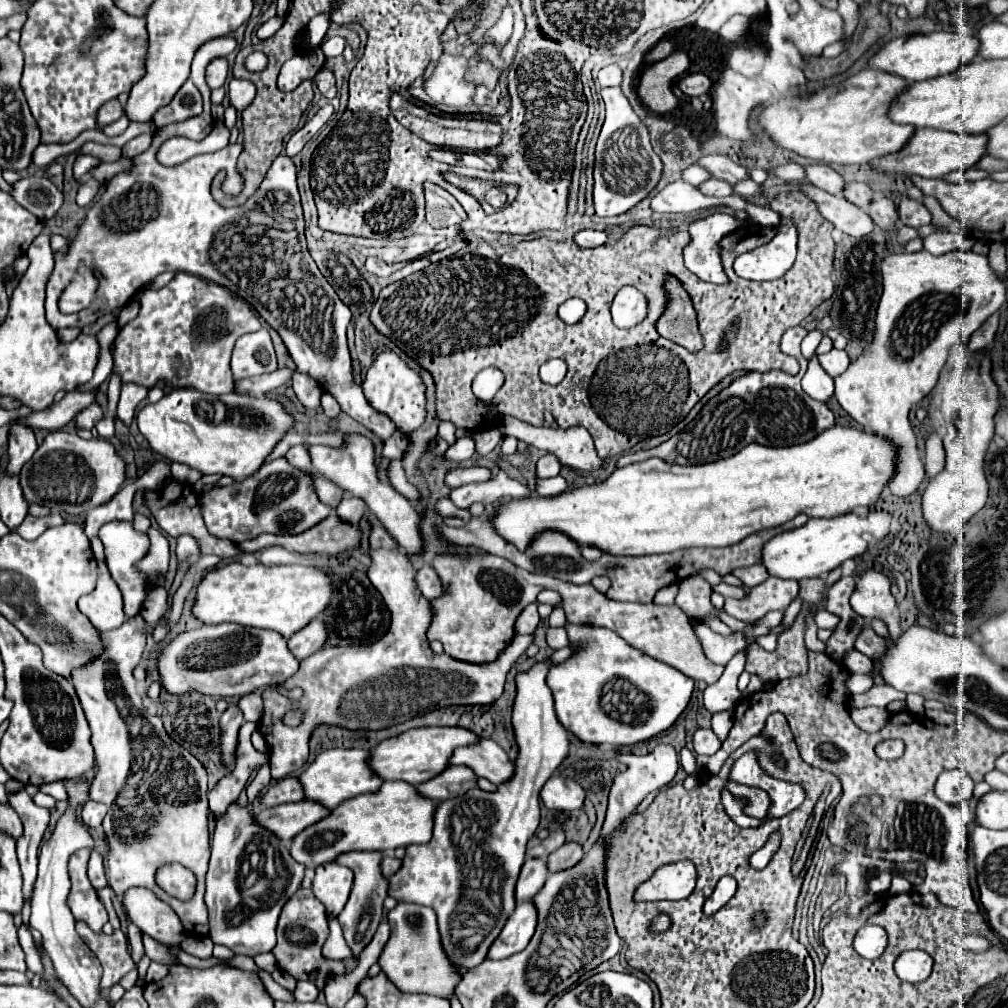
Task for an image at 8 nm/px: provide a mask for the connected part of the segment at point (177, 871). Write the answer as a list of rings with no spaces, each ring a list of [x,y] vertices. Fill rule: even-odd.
[[[168,863],[156,871],[156,885],[162,887],[168,895],[172,895],[180,901],[188,901],[194,897],[196,877],[184,865]]]

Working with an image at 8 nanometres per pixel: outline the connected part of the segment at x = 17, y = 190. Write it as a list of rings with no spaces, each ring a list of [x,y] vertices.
[[[24,177],[12,185],[10,195],[42,221],[52,219],[64,201],[62,193],[48,177]]]

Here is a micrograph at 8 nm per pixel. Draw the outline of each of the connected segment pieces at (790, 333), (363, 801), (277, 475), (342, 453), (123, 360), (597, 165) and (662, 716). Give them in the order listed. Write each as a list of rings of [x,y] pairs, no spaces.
[[[790,327],[780,343],[786,355],[792,355],[800,361],[798,375],[790,375],[784,371],[744,373],[744,377],[736,377],[724,391],[720,391],[714,399],[710,399],[702,407],[698,417],[686,425],[684,431],[680,431],[678,435],[670,437],[666,443],[654,449],[624,453],[616,465],[624,467],[648,457],[660,457],[668,463],[672,461],[680,465],[700,465],[700,463],[726,459],[750,443],[758,443],[766,447],[790,447],[790,445],[808,443],[824,429],[834,427],[834,415],[826,407],[826,403],[810,399],[800,389],[800,379],[806,367],[806,359],[800,355],[800,341],[804,339],[806,333],[808,331],[804,327]]]
[[[384,781],[378,791],[346,799],[332,809],[328,817],[298,833],[292,839],[290,855],[306,865],[306,869],[316,869],[350,851],[394,851],[396,847],[426,843],[432,837],[432,815],[434,801],[420,797],[414,785],[406,785],[404,781]]]
[[[286,457],[270,461],[258,473],[254,473],[254,477],[248,477],[242,483],[204,491],[200,507],[208,531],[218,539],[228,539],[234,543],[254,539],[262,533],[298,535],[332,513],[326,505],[318,501],[314,489],[310,487],[310,477],[294,469],[286,461]]]
[[[344,433],[344,445],[340,449],[326,447],[326,445],[312,445],[308,449],[312,457],[312,465],[324,473],[328,479],[332,479],[342,489],[350,491],[352,495],[358,495],[366,501],[372,515],[382,523],[382,527],[404,547],[408,553],[418,553],[422,547],[420,535],[418,535],[418,511],[416,507],[402,497],[394,487],[388,483],[380,483],[374,467],[374,445],[368,437],[358,433]]]
[[[176,273],[176,277],[162,289],[144,289],[140,293],[140,313],[136,319],[128,321],[114,339],[114,369],[122,383],[136,383],[146,389],[156,385],[162,387],[194,387],[208,395],[232,393],[234,377],[230,373],[230,353],[234,341],[250,331],[262,327],[254,307],[240,297],[234,297],[226,287],[206,281],[190,273]]]
[[[620,87],[602,89],[600,95],[606,105],[606,119],[594,153],[594,211],[598,217],[612,217],[634,207],[656,187],[662,173],[662,163],[650,147],[646,127],[630,109],[630,103],[622,95]]]
[[[568,623],[566,633],[576,651],[564,663],[550,667],[546,683],[554,695],[558,721],[578,741],[636,745],[670,729],[682,715],[694,691],[690,677],[628,645],[610,629]]]

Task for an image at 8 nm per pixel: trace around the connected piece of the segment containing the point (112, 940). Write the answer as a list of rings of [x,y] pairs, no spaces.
[[[76,921],[76,931],[104,967],[100,981],[102,991],[116,985],[128,971],[136,969],[136,963],[128,953],[128,939],[120,929],[116,929],[112,935],[94,933],[84,921]]]

